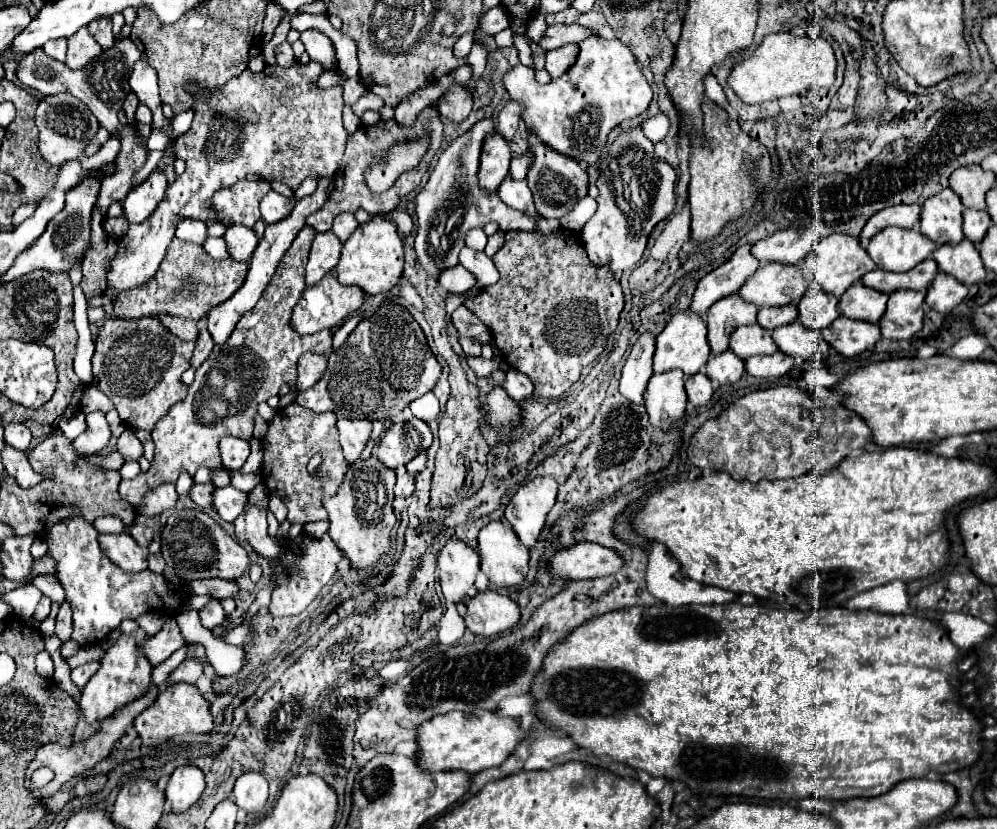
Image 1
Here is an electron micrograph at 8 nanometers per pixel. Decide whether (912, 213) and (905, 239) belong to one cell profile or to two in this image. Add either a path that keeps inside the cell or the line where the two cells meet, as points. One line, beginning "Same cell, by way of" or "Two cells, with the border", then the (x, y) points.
Two cells, with the border (870, 241), (872, 238), (876, 237), (876, 234), (883, 233), (885, 229), (891, 229), (891, 227), (897, 227), (897, 229), (906, 230), (918, 228)

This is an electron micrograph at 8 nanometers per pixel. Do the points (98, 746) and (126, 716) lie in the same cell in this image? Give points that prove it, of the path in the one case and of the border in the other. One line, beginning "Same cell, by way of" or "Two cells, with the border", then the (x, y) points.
Same cell, by way of (96, 743), (107, 737)

